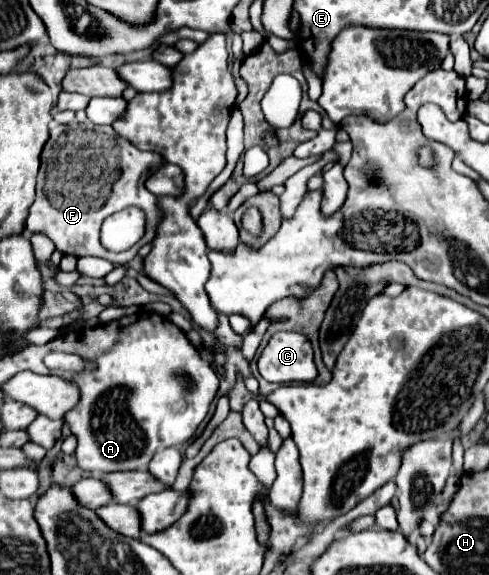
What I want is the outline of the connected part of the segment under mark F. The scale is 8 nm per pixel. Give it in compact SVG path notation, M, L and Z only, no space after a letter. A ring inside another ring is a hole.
M89 121L65 127L57 125L51 129L51 137L41 153L43 169L37 185L37 199L27 217L27 235L41 231L63 253L77 257L95 255L113 265L127 265L145 243L155 239L157 227L163 219L163 209L157 205L157 197L153 197L143 185L147 173L163 163L165 161L157 153L135 149L135 145L125 141L125 137L119 137L111 125L97 127ZM131 205L141 207L147 213L147 231L143 239L127 251L107 251L99 241L103 219Z

